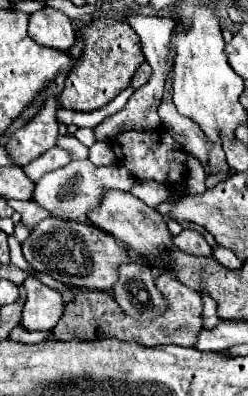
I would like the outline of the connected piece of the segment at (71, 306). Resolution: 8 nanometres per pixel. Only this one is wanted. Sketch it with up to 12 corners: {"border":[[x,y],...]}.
{"border":[[161,272],[167,310],[125,316],[105,290],[65,304],[53,338],[119,338],[191,348],[201,332],[201,296]]}

